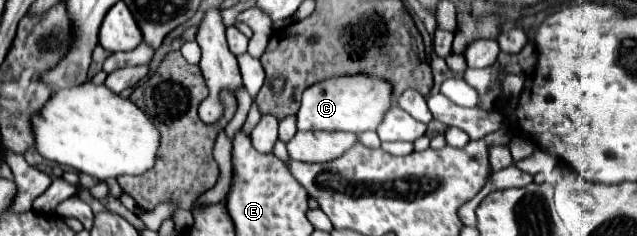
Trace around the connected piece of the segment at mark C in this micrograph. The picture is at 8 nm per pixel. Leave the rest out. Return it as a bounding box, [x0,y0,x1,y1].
[297,76,389,134]

